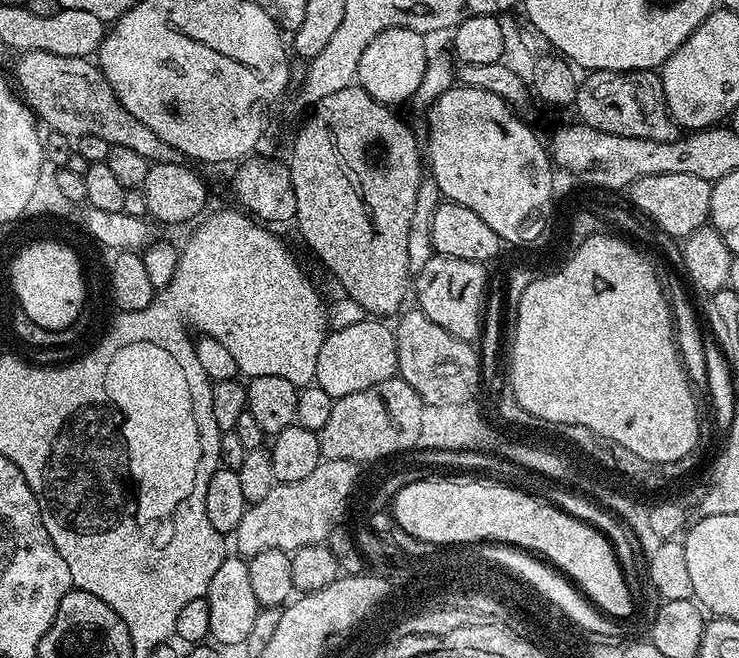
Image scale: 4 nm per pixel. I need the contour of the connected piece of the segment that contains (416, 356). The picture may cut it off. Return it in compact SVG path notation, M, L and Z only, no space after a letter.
M407 312L394 324L398 354L396 371L400 379L405 380L428 406L440 407L452 404L452 400L464 400L464 396L472 392L473 385L482 379L477 349L469 341L454 338L454 334L442 330L438 322L430 322L424 312Z

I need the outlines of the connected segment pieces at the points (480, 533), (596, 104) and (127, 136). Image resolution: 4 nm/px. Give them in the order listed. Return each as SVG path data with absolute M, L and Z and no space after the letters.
M421 478L391 497L390 513L395 525L418 540L434 544L474 544L477 542L499 542L513 546L530 546L539 553L545 553L555 566L571 577L577 578L577 585L587 588L594 602L603 605L614 618L628 616L634 607L630 590L623 578L623 570L616 560L611 541L586 521L572 517L547 499L535 500L528 492L519 492L508 482L497 482L484 478L444 478L448 480L427 480Z
M656 70L647 72L593 72L579 81L576 89L574 111L577 112L579 123L590 126L594 130L602 130L619 136L633 136L634 138L650 138L654 142L674 140L678 135L678 125L672 119L672 112L666 102L666 94L662 90L660 73Z
M30 50L20 52L15 57L13 70L23 90L24 102L49 131L54 130L71 138L85 134L97 135L105 139L109 147L129 147L151 163L181 164L185 161L180 150L162 141L154 130L142 126L142 122L121 106L99 65L89 57L70 58L62 54L50 54L46 50Z

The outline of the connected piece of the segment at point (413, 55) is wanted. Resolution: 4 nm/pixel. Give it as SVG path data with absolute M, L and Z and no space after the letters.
M405 28L384 29L381 33L370 42L362 51L362 58L358 60L358 68L356 70L356 80L359 87L366 90L366 94L370 94L370 98L374 98L380 104L389 106L397 106L403 100L411 101L418 88L418 84L422 82L422 76L430 59L430 51L428 52L428 44L425 33L415 32L414 30L406 30Z

